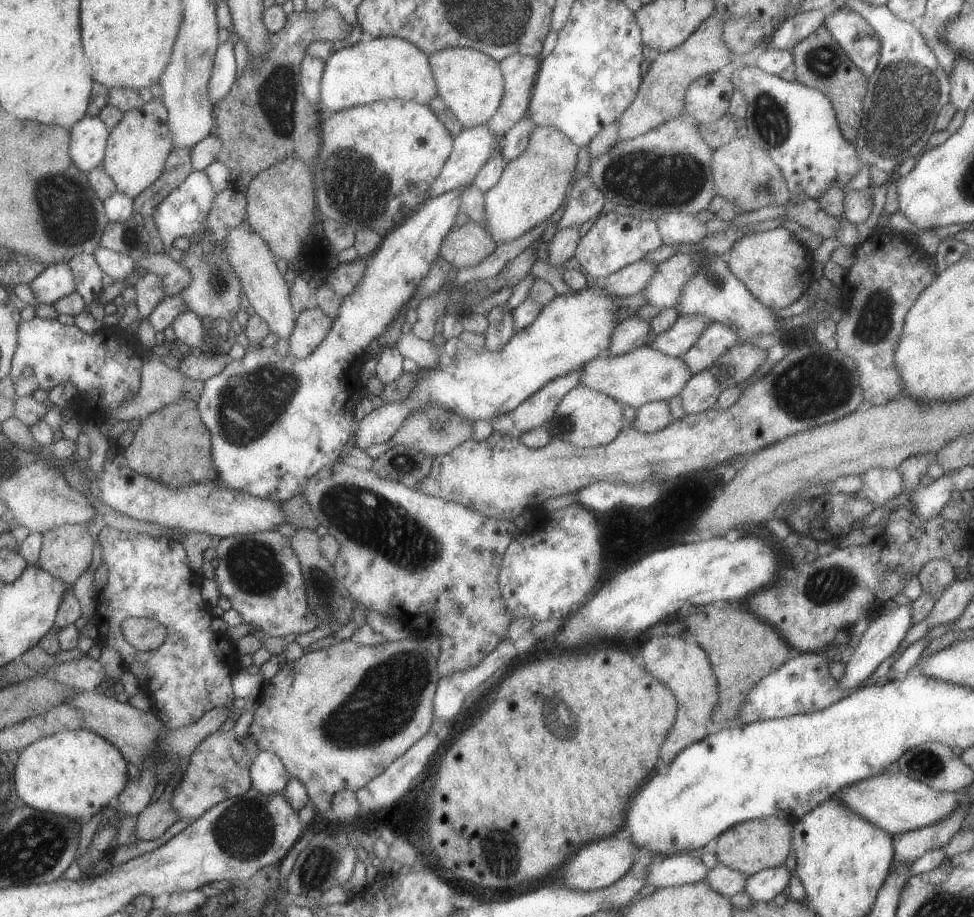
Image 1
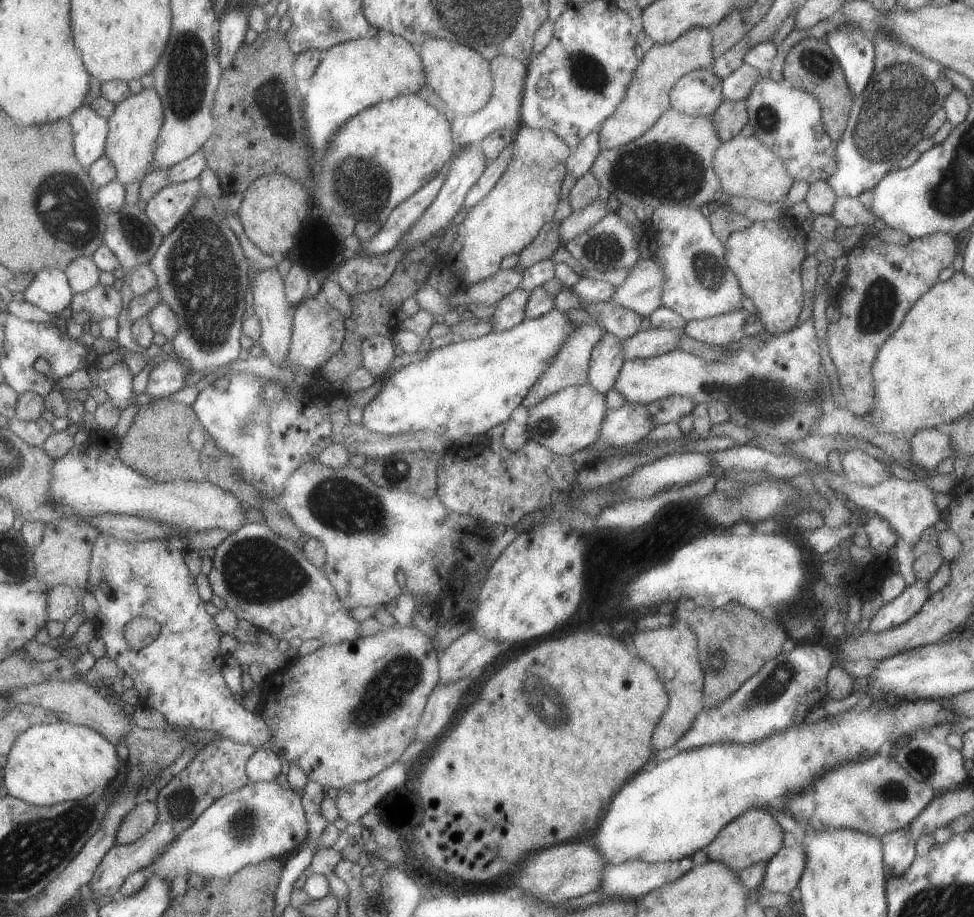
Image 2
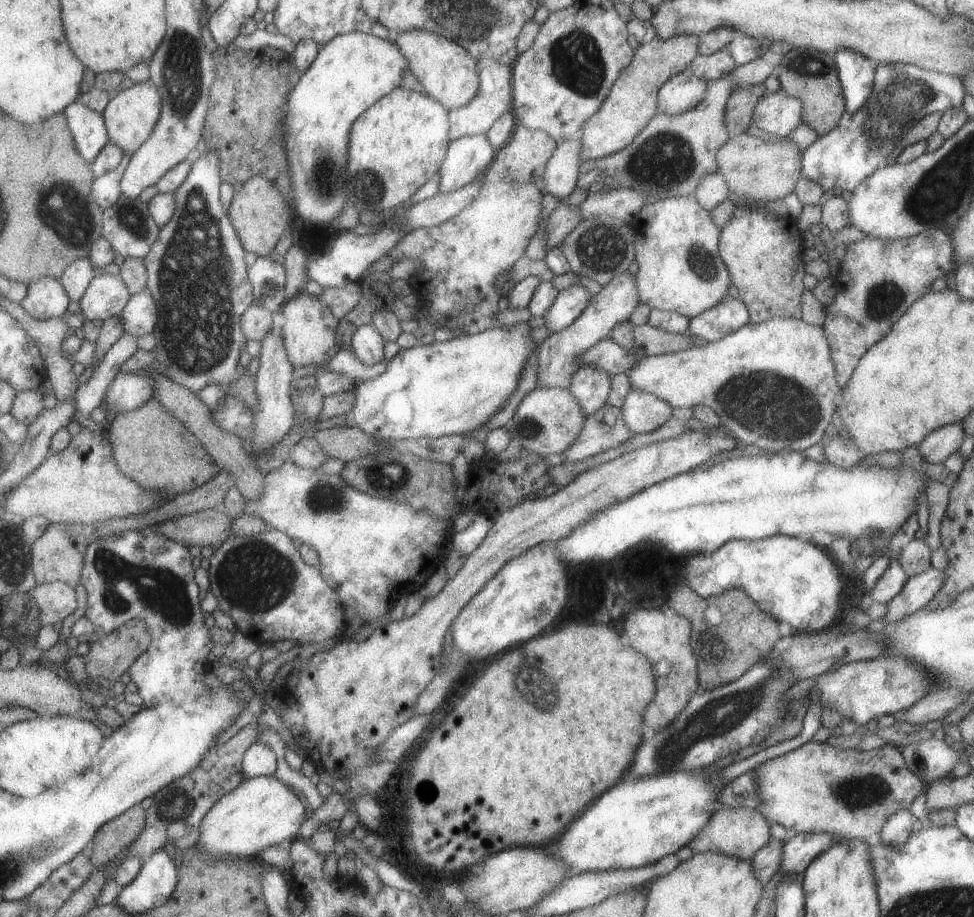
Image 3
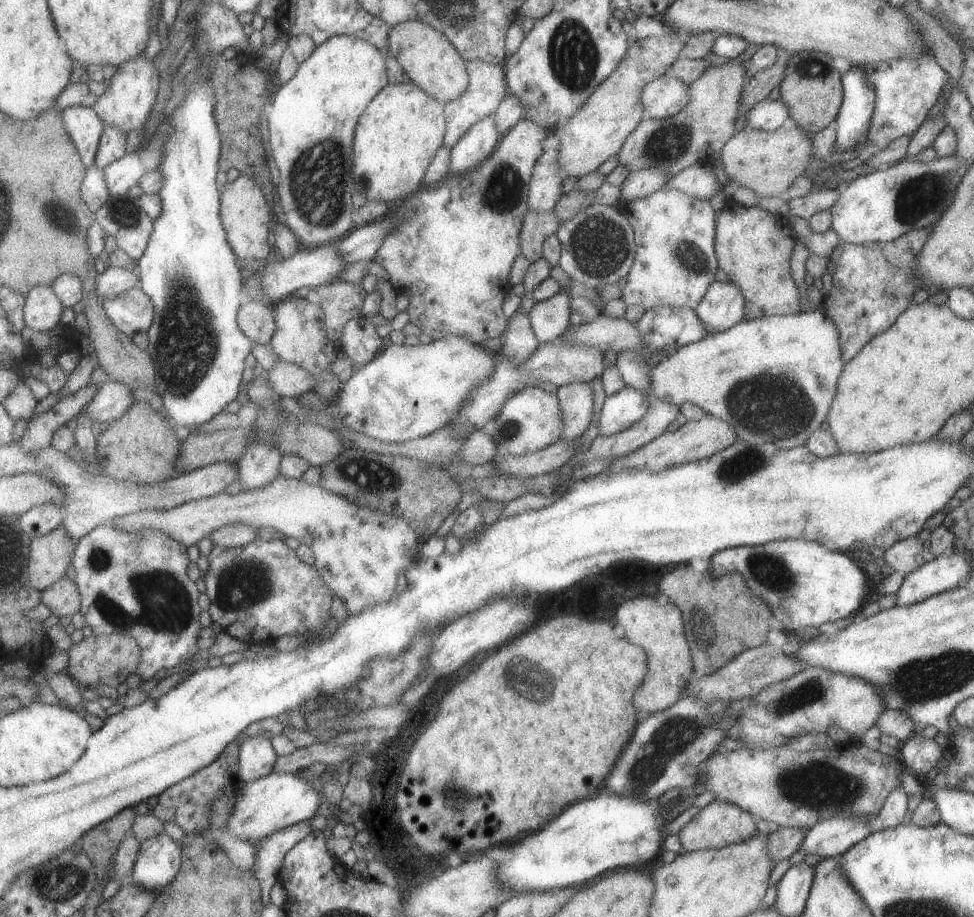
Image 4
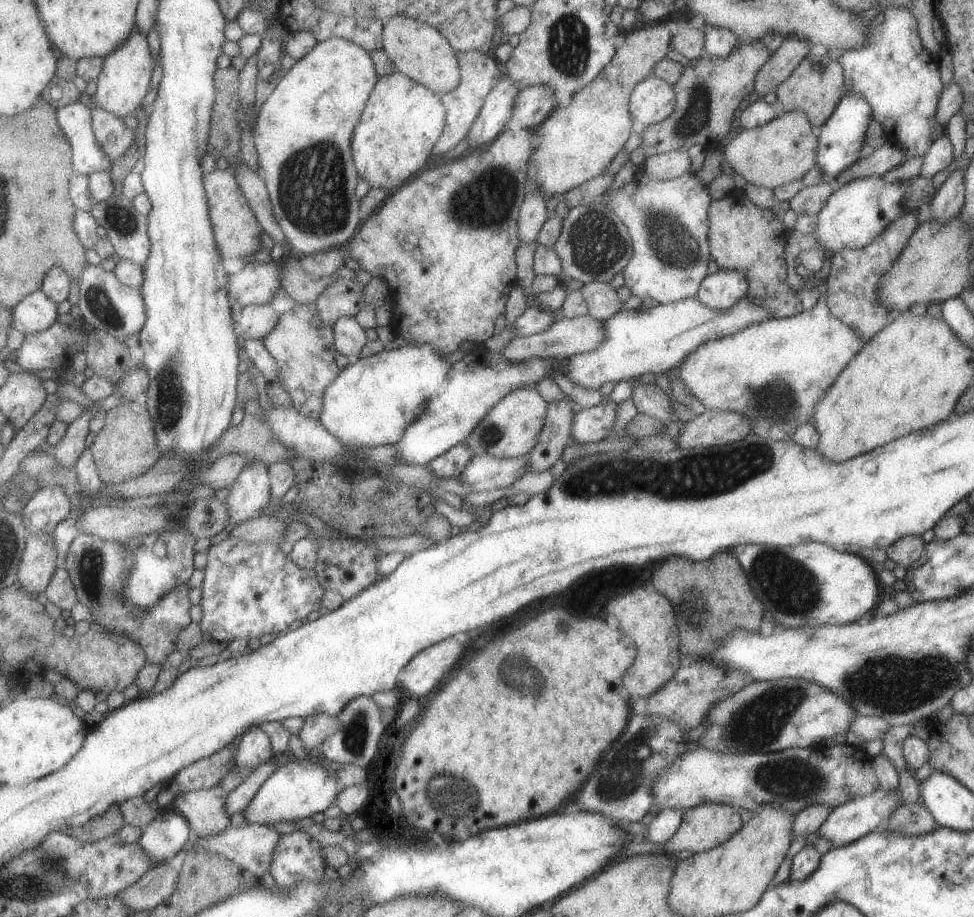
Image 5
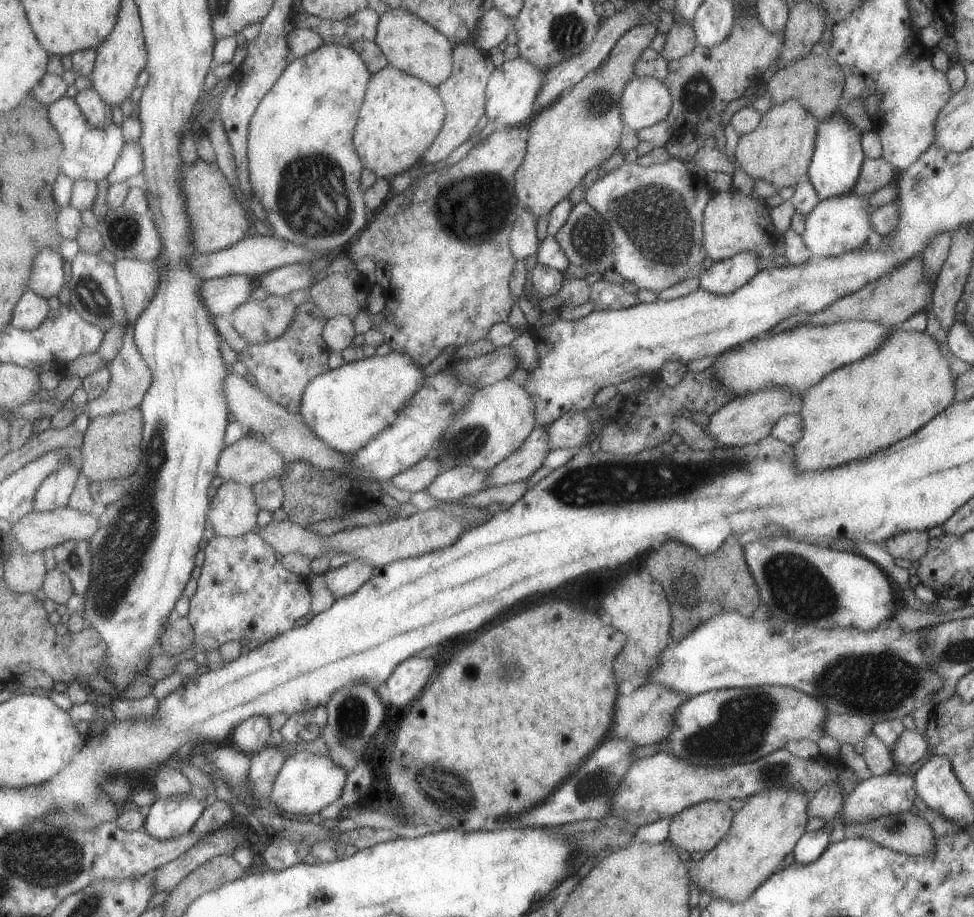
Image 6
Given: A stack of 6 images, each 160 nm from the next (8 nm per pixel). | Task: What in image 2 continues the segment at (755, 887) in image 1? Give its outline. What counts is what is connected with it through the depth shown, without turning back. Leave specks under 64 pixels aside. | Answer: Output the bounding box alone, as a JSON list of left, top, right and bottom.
[760,843,803,895]

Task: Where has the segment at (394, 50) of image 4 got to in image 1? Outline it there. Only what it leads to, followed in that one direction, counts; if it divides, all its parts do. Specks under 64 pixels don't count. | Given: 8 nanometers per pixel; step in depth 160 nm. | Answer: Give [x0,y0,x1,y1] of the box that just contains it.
[428,47,504,129]

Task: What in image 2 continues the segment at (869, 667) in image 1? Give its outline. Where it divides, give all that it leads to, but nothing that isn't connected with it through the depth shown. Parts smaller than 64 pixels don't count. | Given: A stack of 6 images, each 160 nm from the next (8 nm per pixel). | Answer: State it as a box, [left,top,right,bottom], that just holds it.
[868,580,929,632]

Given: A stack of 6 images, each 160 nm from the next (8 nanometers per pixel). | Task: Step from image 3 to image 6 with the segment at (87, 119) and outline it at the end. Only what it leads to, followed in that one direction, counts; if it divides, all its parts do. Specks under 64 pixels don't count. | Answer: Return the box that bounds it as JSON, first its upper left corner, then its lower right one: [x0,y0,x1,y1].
[47,95,122,183]

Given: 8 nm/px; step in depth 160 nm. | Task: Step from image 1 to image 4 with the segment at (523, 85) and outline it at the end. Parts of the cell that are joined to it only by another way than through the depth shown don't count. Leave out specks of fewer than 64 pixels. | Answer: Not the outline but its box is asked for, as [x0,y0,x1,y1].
[442,59,507,148]

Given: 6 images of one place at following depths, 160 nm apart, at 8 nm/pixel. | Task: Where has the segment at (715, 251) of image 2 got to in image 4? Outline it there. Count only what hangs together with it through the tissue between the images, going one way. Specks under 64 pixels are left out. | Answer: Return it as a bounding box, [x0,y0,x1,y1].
[620,187,718,311]

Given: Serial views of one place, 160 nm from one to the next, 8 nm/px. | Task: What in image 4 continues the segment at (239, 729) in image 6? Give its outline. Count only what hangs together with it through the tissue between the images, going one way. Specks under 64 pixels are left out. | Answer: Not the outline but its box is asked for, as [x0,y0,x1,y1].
[238,737,276,784]

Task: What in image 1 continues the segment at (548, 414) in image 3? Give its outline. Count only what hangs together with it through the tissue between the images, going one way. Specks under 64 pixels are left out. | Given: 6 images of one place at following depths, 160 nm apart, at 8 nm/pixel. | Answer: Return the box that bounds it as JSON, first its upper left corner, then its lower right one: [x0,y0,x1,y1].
[543,384,623,448]

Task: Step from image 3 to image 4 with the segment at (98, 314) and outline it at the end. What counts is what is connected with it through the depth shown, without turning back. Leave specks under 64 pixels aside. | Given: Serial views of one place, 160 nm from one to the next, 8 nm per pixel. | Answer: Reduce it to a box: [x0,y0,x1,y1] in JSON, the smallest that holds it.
[94,266,137,302]

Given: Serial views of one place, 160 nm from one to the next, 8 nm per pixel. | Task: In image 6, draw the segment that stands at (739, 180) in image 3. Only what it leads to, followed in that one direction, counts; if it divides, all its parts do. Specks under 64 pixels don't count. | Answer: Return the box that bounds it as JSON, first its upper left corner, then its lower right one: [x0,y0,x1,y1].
[734,99,819,188]

